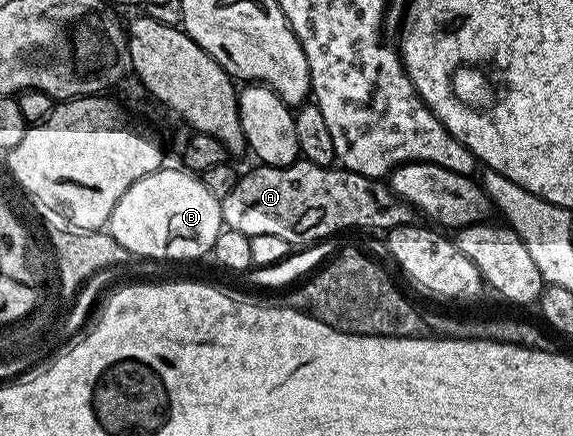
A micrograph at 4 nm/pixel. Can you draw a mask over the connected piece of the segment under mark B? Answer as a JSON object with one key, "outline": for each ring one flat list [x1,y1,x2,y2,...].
{"outline":[[164,165,141,177,141,181,133,181,133,185,125,189,125,194,113,207,107,226,107,231,119,245,128,250,131,257,140,255,143,259,199,259,202,255,210,256,214,252,217,237,223,230,223,205,220,199,213,197,213,193,205,189,198,174,179,165]]}

